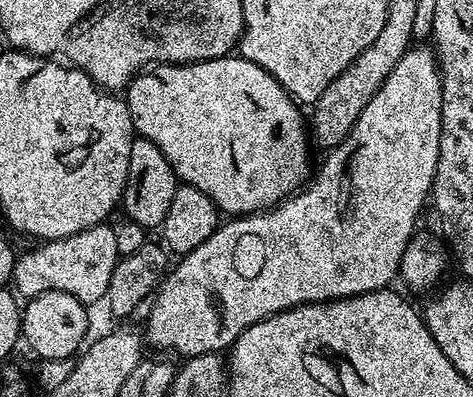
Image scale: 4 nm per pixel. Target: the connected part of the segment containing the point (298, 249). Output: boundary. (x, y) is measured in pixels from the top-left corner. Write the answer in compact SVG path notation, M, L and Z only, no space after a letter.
M413 46L406 54L402 54L398 66L394 66L394 70L390 70L390 74L386 78L386 82L382 82L378 94L374 94L374 98L370 98L370 102L366 102L366 110L362 110L362 114L358 118L358 122L354 122L350 134L337 148L331 149L325 155L328 157L325 158L324 165L317 172L315 169L314 175L303 190L289 196L287 200L280 201L266 212L253 212L251 216L232 218L221 223L216 232L210 234L210 238L206 238L206 242L202 242L202 246L198 246L198 250L187 252L186 255L175 261L174 267L161 280L159 288L151 297L154 302L154 310L146 325L146 331L148 331L148 336L146 332L147 347L149 344L150 347L157 348L160 351L157 353L160 354L177 352L180 358L197 356L207 352L223 353L225 350L231 349L232 343L236 341L238 334L242 334L242 330L254 326L254 322L267 320L269 316L274 316L278 312L287 312L290 308L297 308L299 304L320 304L323 300L341 300L347 296L357 296L379 288L389 287L393 283L391 280L397 279L404 251L407 250L408 243L412 241L413 235L417 231L416 219L419 218L424 204L426 208L430 200L434 174L438 166L441 130L442 82L440 81L440 66L436 59L436 53L431 47Z

